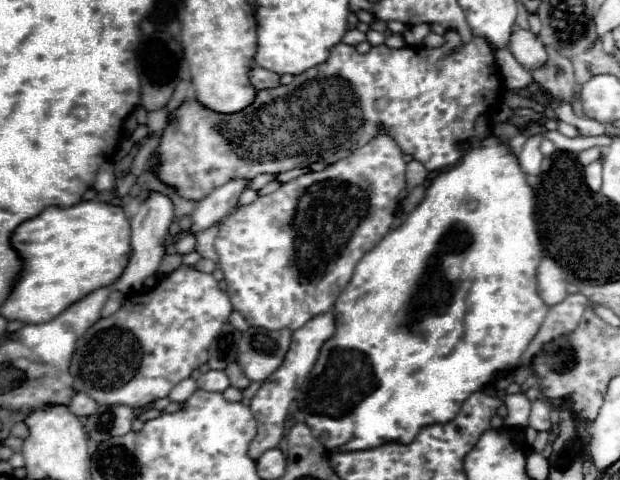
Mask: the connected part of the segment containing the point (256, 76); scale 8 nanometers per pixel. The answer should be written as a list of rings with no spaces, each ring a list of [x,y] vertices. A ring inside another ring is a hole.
[[[251,67],[249,71],[249,81],[255,89],[271,89],[275,85],[279,85],[279,75],[277,73],[271,73],[263,67]]]

